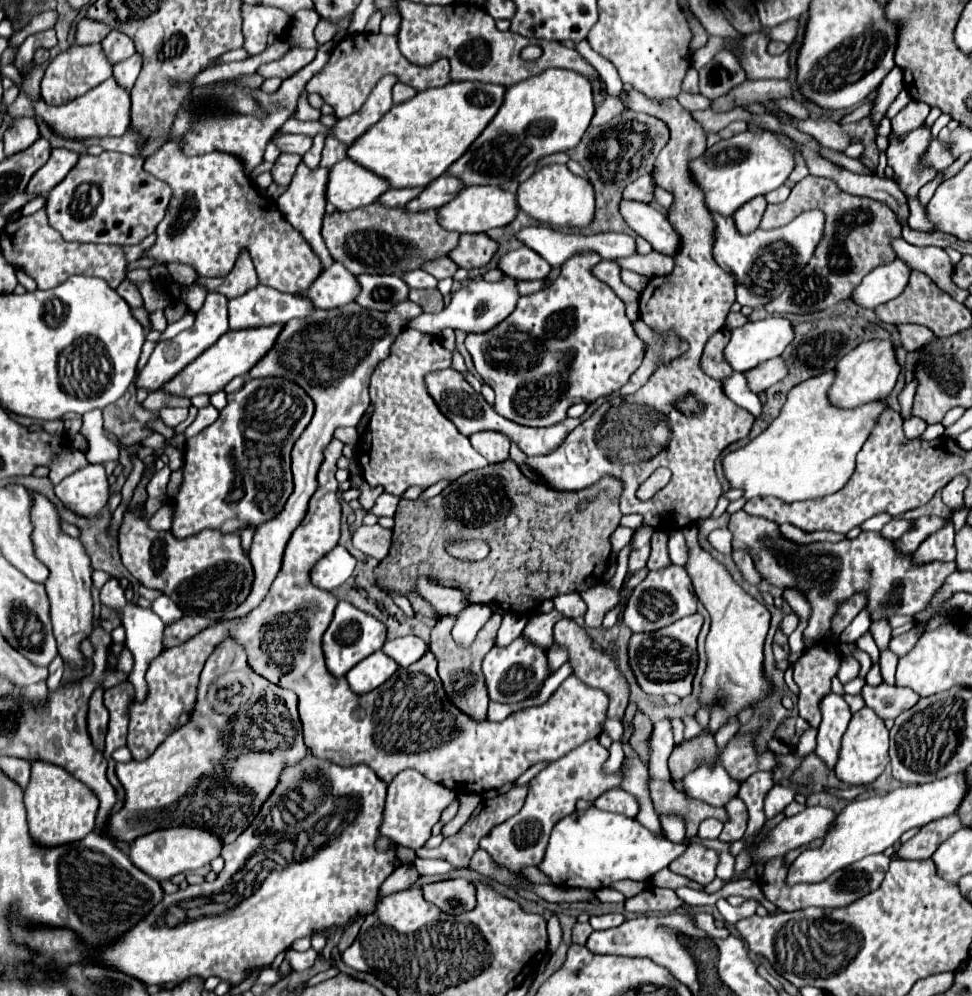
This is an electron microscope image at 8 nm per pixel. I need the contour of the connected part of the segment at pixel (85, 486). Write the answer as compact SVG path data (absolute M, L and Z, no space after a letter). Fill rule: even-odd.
M88 464L54 488L56 496L76 514L94 518L108 504L108 480L102 464Z

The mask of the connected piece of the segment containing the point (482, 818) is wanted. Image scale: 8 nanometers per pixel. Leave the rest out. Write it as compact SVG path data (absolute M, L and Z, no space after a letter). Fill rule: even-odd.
M520 786L520 788L512 788L512 790L504 792L504 794L500 794L500 796L496 796L496 798L482 800L482 802L476 806L474 814L470 816L470 820L460 828L460 832L456 832L454 836L444 838L444 842L442 842L438 848L432 848L432 850L430 850L430 848L420 848L416 854L422 856L422 858L440 858L440 860L446 860L446 862L450 862L454 868L466 868L468 862L470 862L470 858L472 858L472 854L480 848L480 846L478 846L480 838L484 838L494 826L498 826L498 824L506 822L508 818L512 818L514 814L518 814L520 808L524 806L526 794L528 794L526 786Z

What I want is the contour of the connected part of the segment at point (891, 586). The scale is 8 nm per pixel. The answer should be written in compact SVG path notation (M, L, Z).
M744 510L736 512L730 516L728 524L730 532L734 534L734 546L746 546L748 554L752 556L758 572L768 580L768 584L782 588L782 590L798 590L804 594L808 600L812 612L810 612L810 622L808 628L804 630L806 638L822 638L830 630L830 622L834 614L840 610L844 602L848 602L854 594L862 592L868 596L868 612L872 620L882 620L890 618L894 614L910 616L922 610L926 602L930 602L930 594L938 590L938 586L944 582L946 576L950 576L956 570L956 562L926 562L926 564L914 564L912 554L902 554L896 546L894 540L884 538L880 532L862 532L854 540L844 538L842 542L810 542L810 544L798 544L782 536L780 526L766 520L766 518L756 518L746 514Z

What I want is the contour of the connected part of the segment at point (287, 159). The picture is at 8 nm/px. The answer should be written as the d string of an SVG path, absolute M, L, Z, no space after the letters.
M282 152L276 158L276 162L274 162L272 170L270 170L274 182L278 186L288 186L290 184L290 178L292 178L292 174L294 174L294 170L296 170L296 166L298 166L300 160L302 158L298 154L286 154L286 152Z

